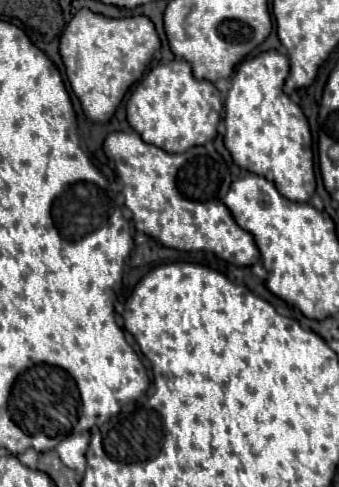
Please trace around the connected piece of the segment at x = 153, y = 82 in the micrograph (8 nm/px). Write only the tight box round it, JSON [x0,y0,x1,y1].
[126,60,222,154]

